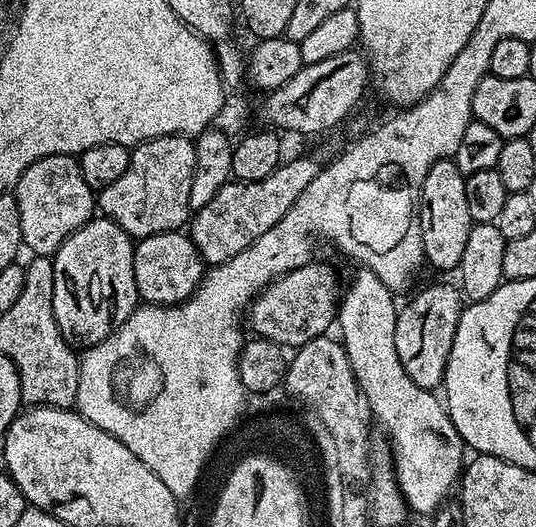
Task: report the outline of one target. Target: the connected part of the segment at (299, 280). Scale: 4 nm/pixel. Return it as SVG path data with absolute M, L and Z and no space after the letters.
M307 263L270 282L254 297L249 306L250 325L263 341L273 341L279 347L297 347L323 336L336 321L334 281L326 269Z

